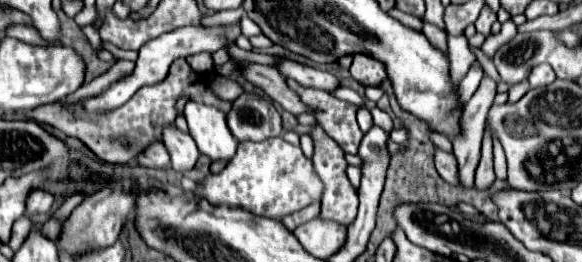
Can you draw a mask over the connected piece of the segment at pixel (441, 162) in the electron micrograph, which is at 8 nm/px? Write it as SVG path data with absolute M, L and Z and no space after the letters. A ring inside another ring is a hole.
M436 150L436 158L434 160L436 160L436 170L444 178L444 182L448 182L452 186L460 186L458 162L456 162L454 154L444 152L444 150Z

